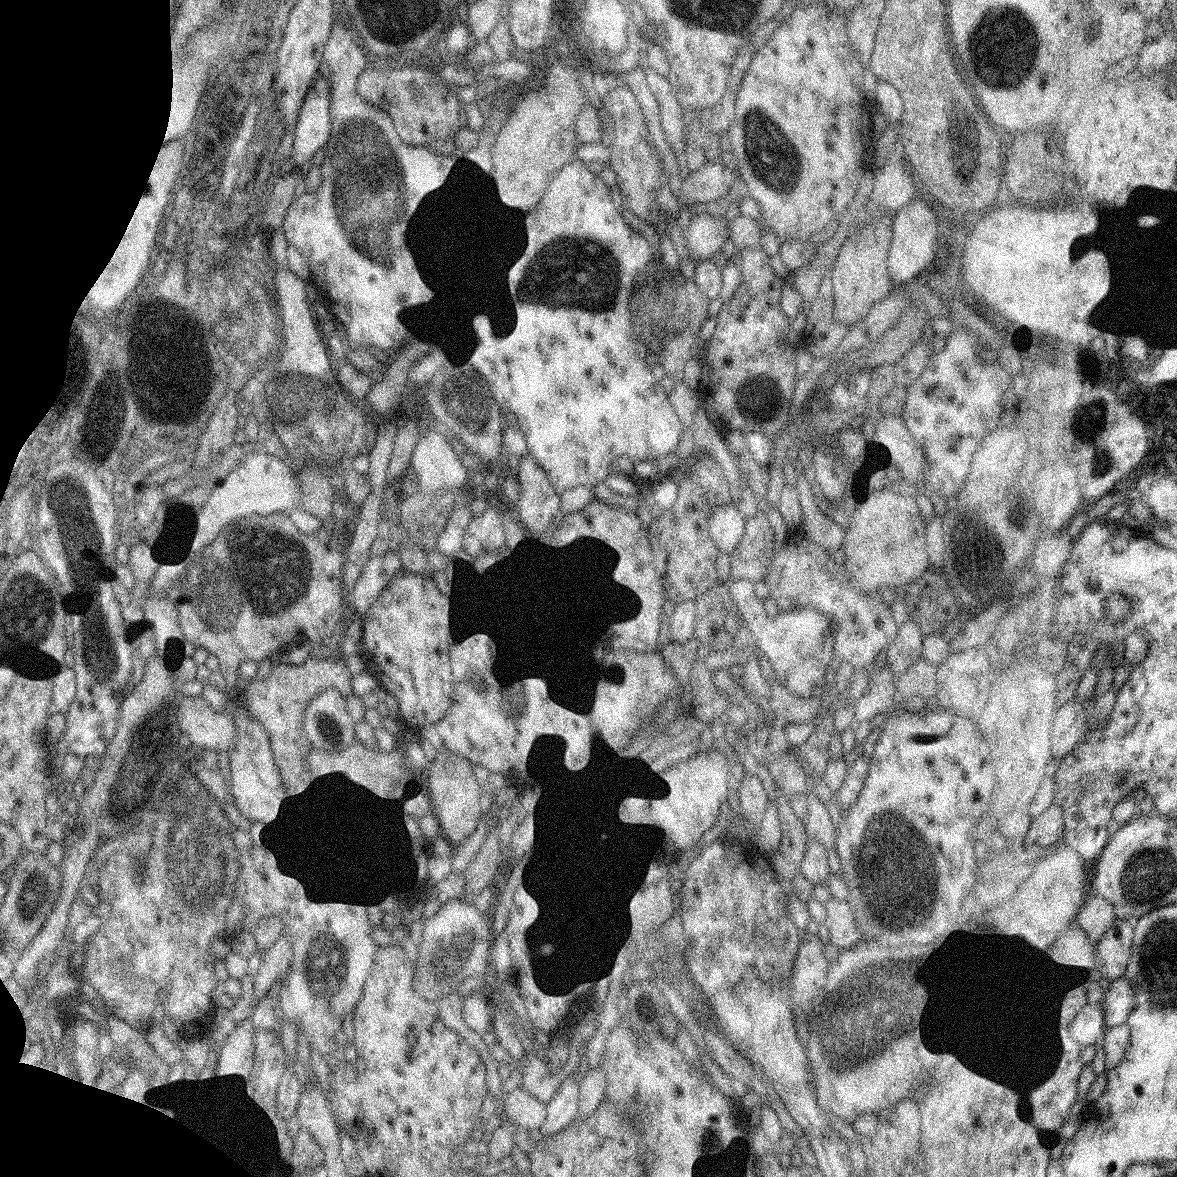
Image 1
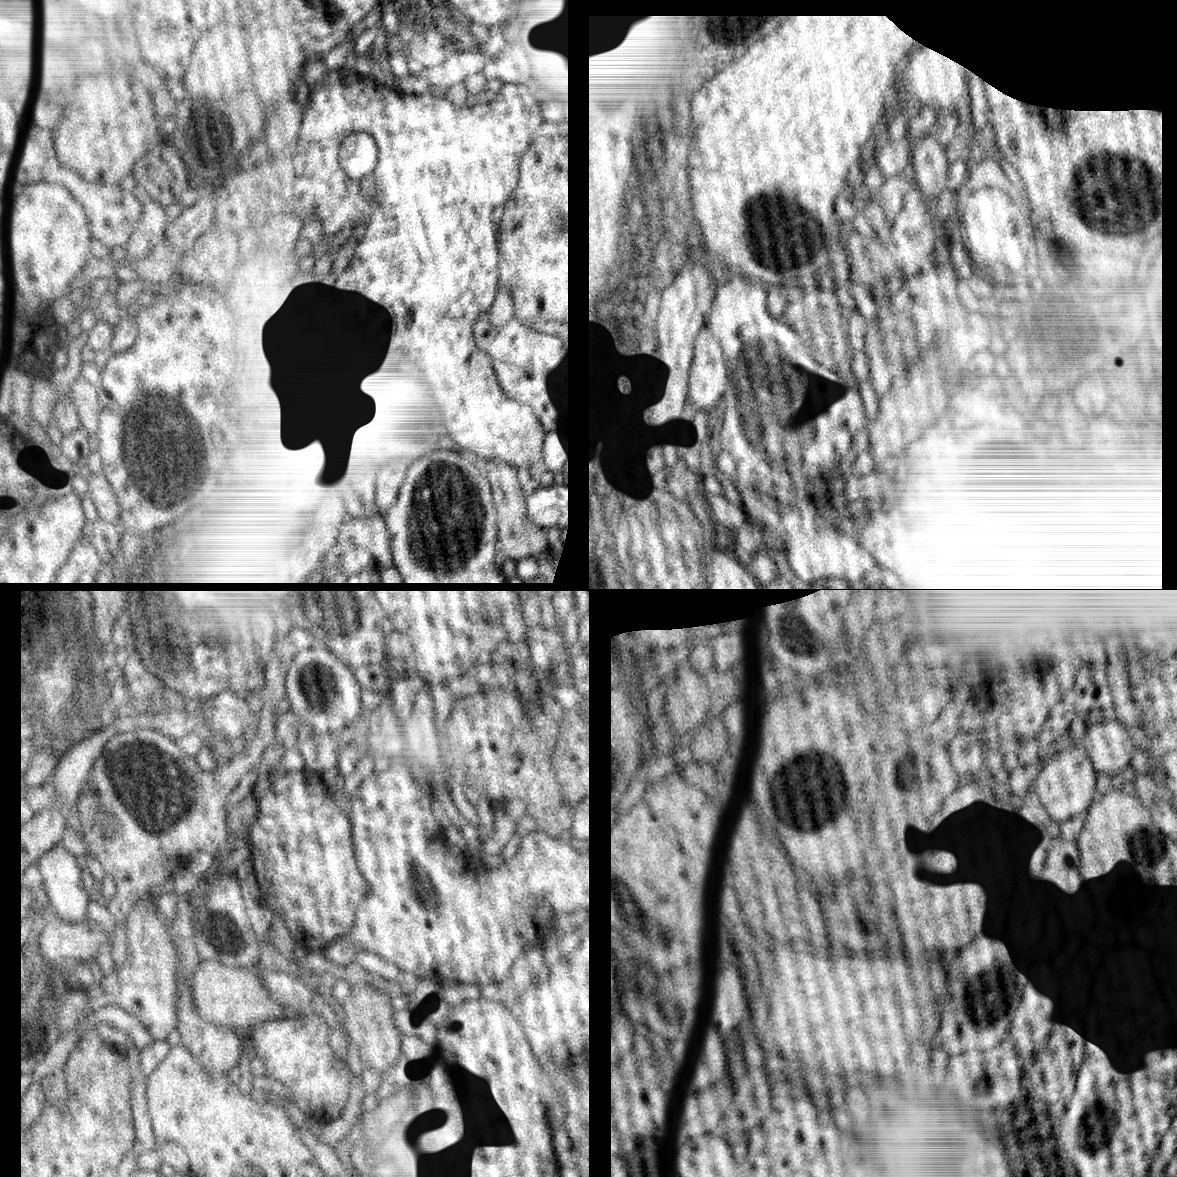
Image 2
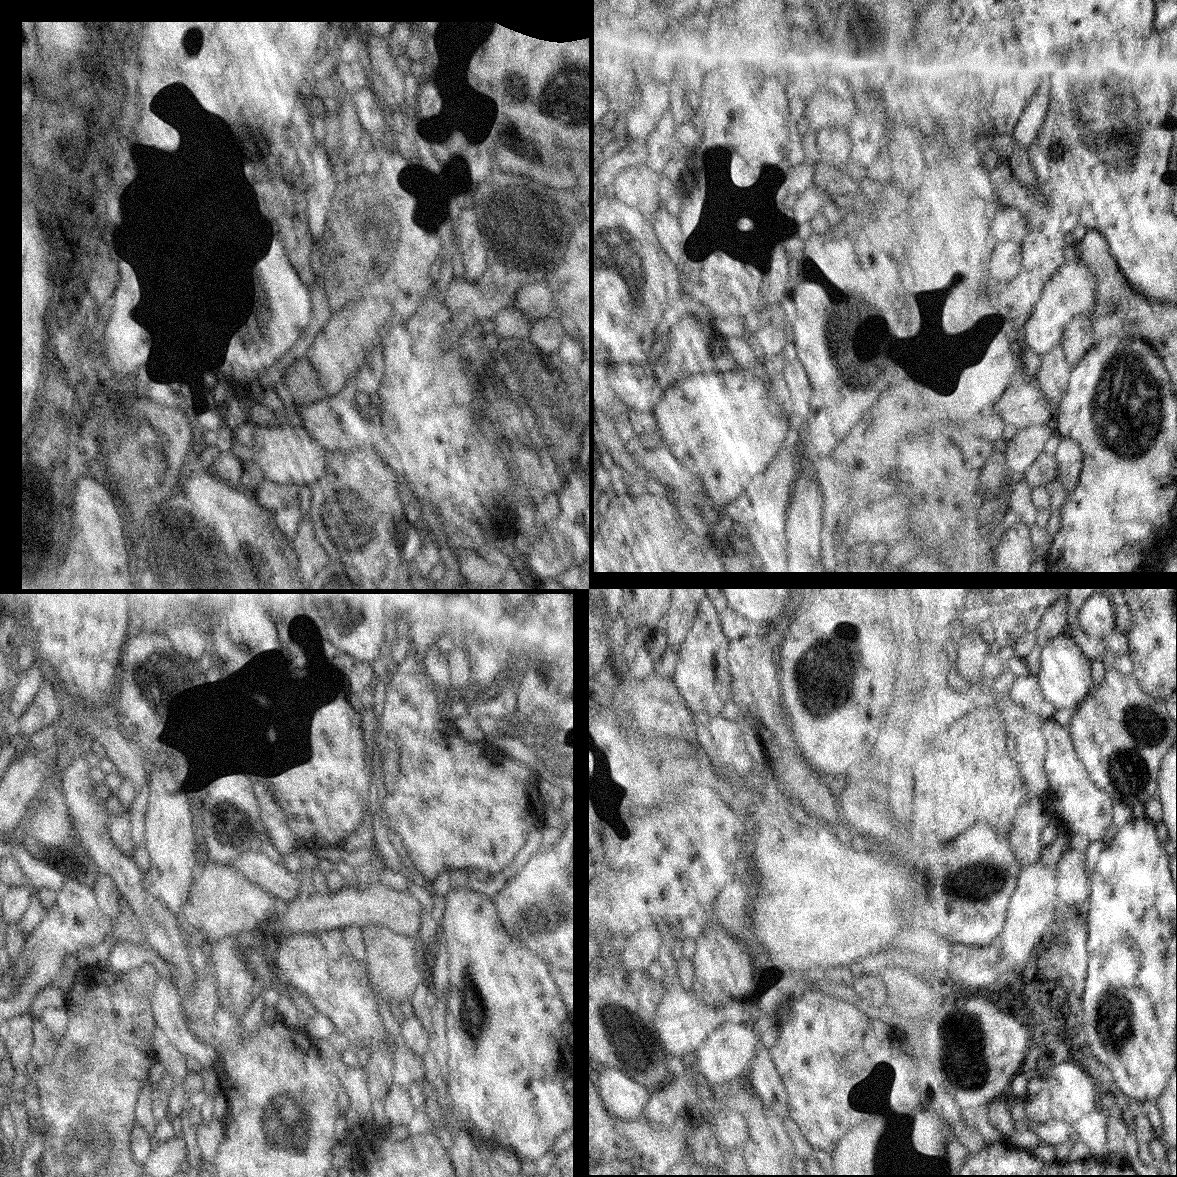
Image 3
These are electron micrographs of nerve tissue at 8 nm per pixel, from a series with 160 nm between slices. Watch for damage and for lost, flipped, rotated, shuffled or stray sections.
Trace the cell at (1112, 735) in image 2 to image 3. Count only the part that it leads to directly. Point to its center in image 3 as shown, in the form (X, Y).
(1097, 618)

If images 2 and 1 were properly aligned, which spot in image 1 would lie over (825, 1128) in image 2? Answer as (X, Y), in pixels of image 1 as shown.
(975, 386)

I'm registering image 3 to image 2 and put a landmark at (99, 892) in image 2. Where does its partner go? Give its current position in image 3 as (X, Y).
(121, 792)

